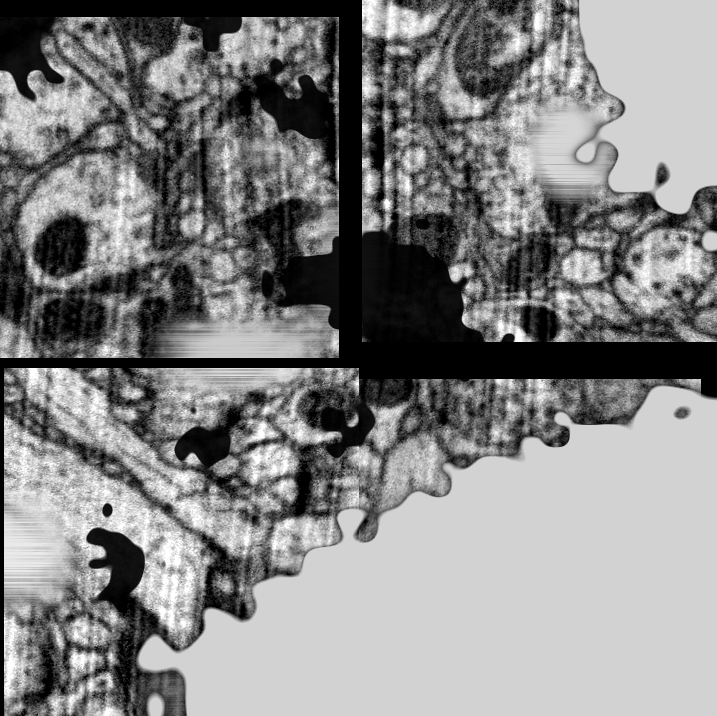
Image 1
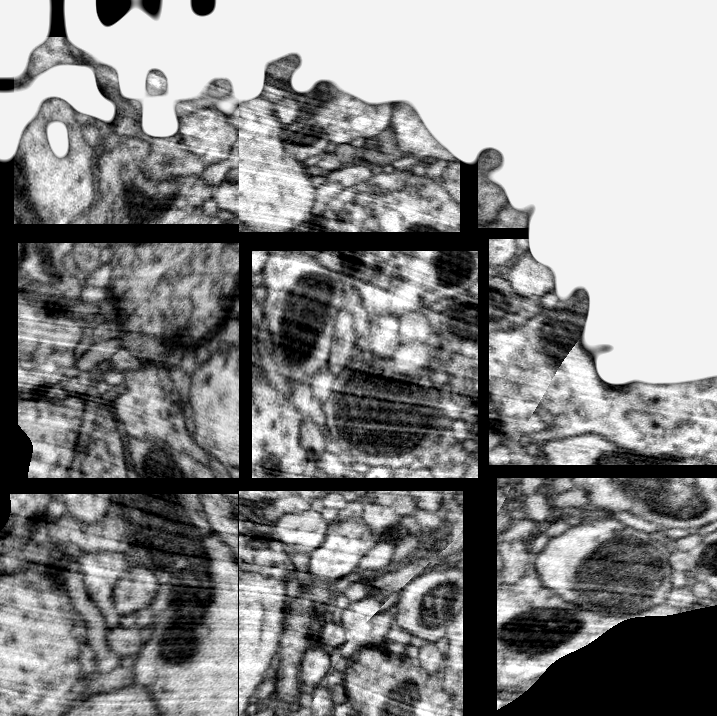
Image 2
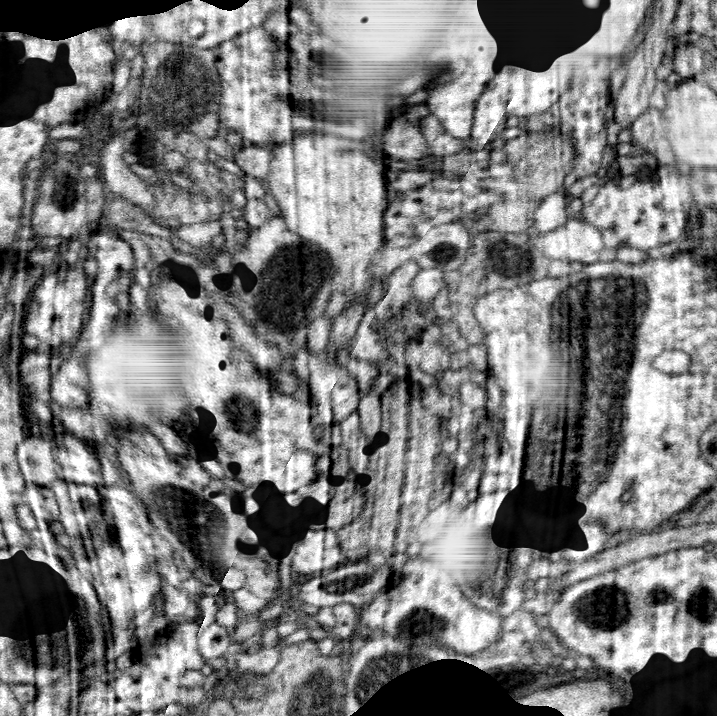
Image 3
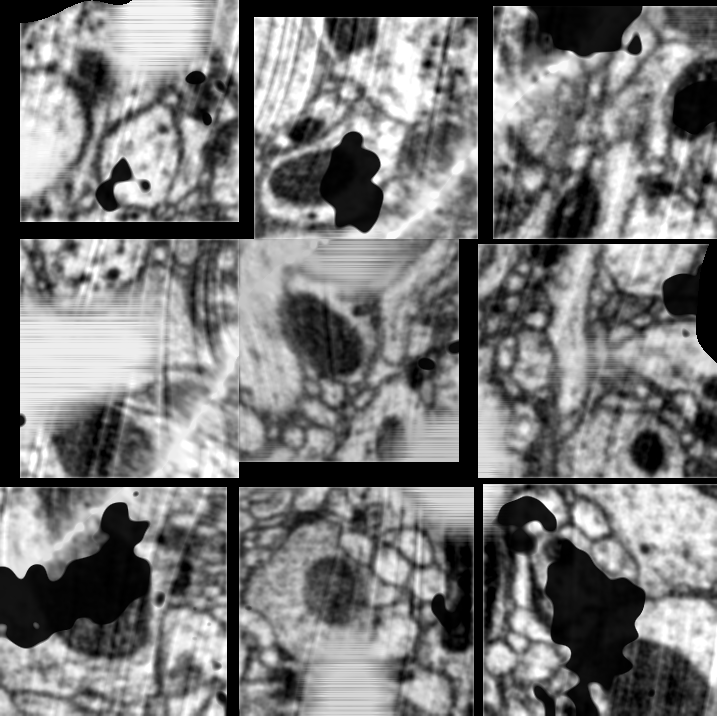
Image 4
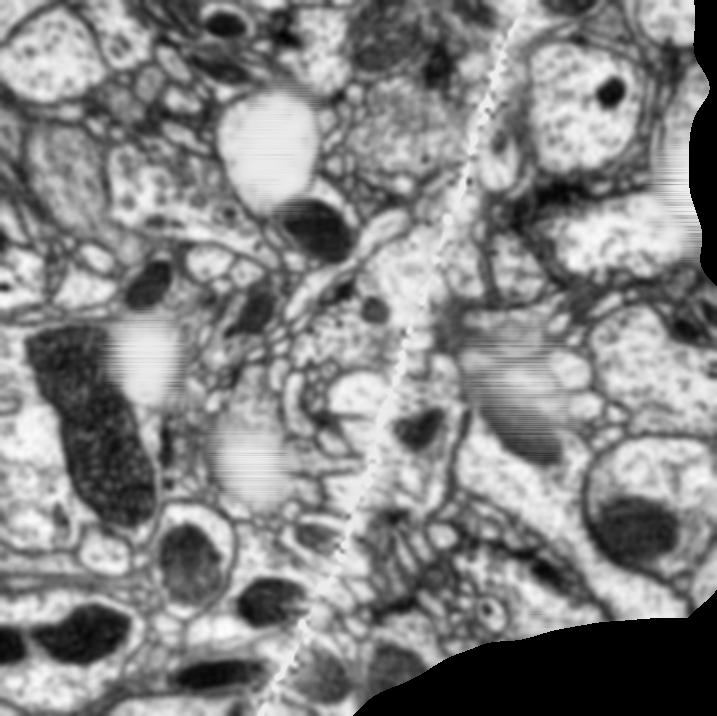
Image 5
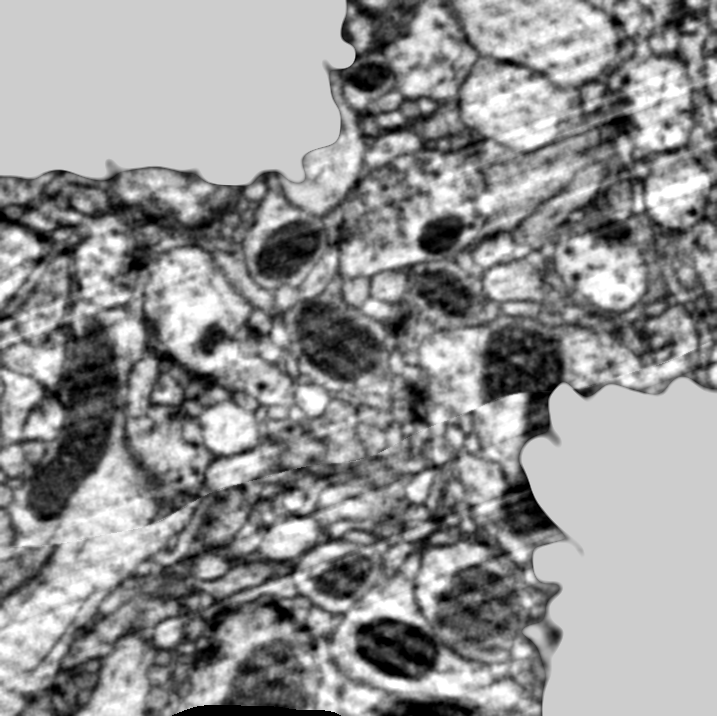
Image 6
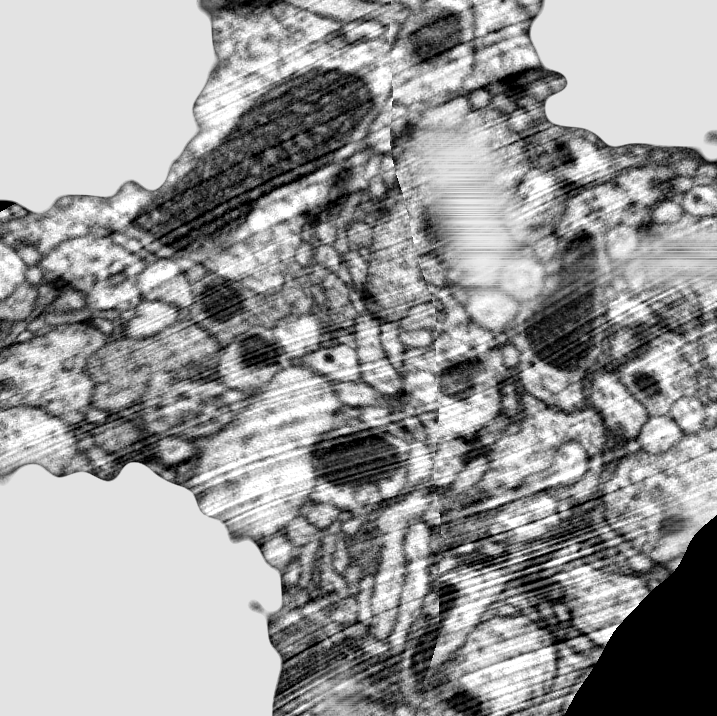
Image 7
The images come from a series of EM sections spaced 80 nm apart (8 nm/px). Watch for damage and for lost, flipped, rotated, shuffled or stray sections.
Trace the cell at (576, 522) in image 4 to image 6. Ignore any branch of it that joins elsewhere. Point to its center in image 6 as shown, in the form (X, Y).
(22, 393)

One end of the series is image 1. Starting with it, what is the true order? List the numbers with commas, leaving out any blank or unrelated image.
1, 2, 6, 5, 3, 7, 4

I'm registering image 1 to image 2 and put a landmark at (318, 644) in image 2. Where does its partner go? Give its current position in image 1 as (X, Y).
(200, 470)

